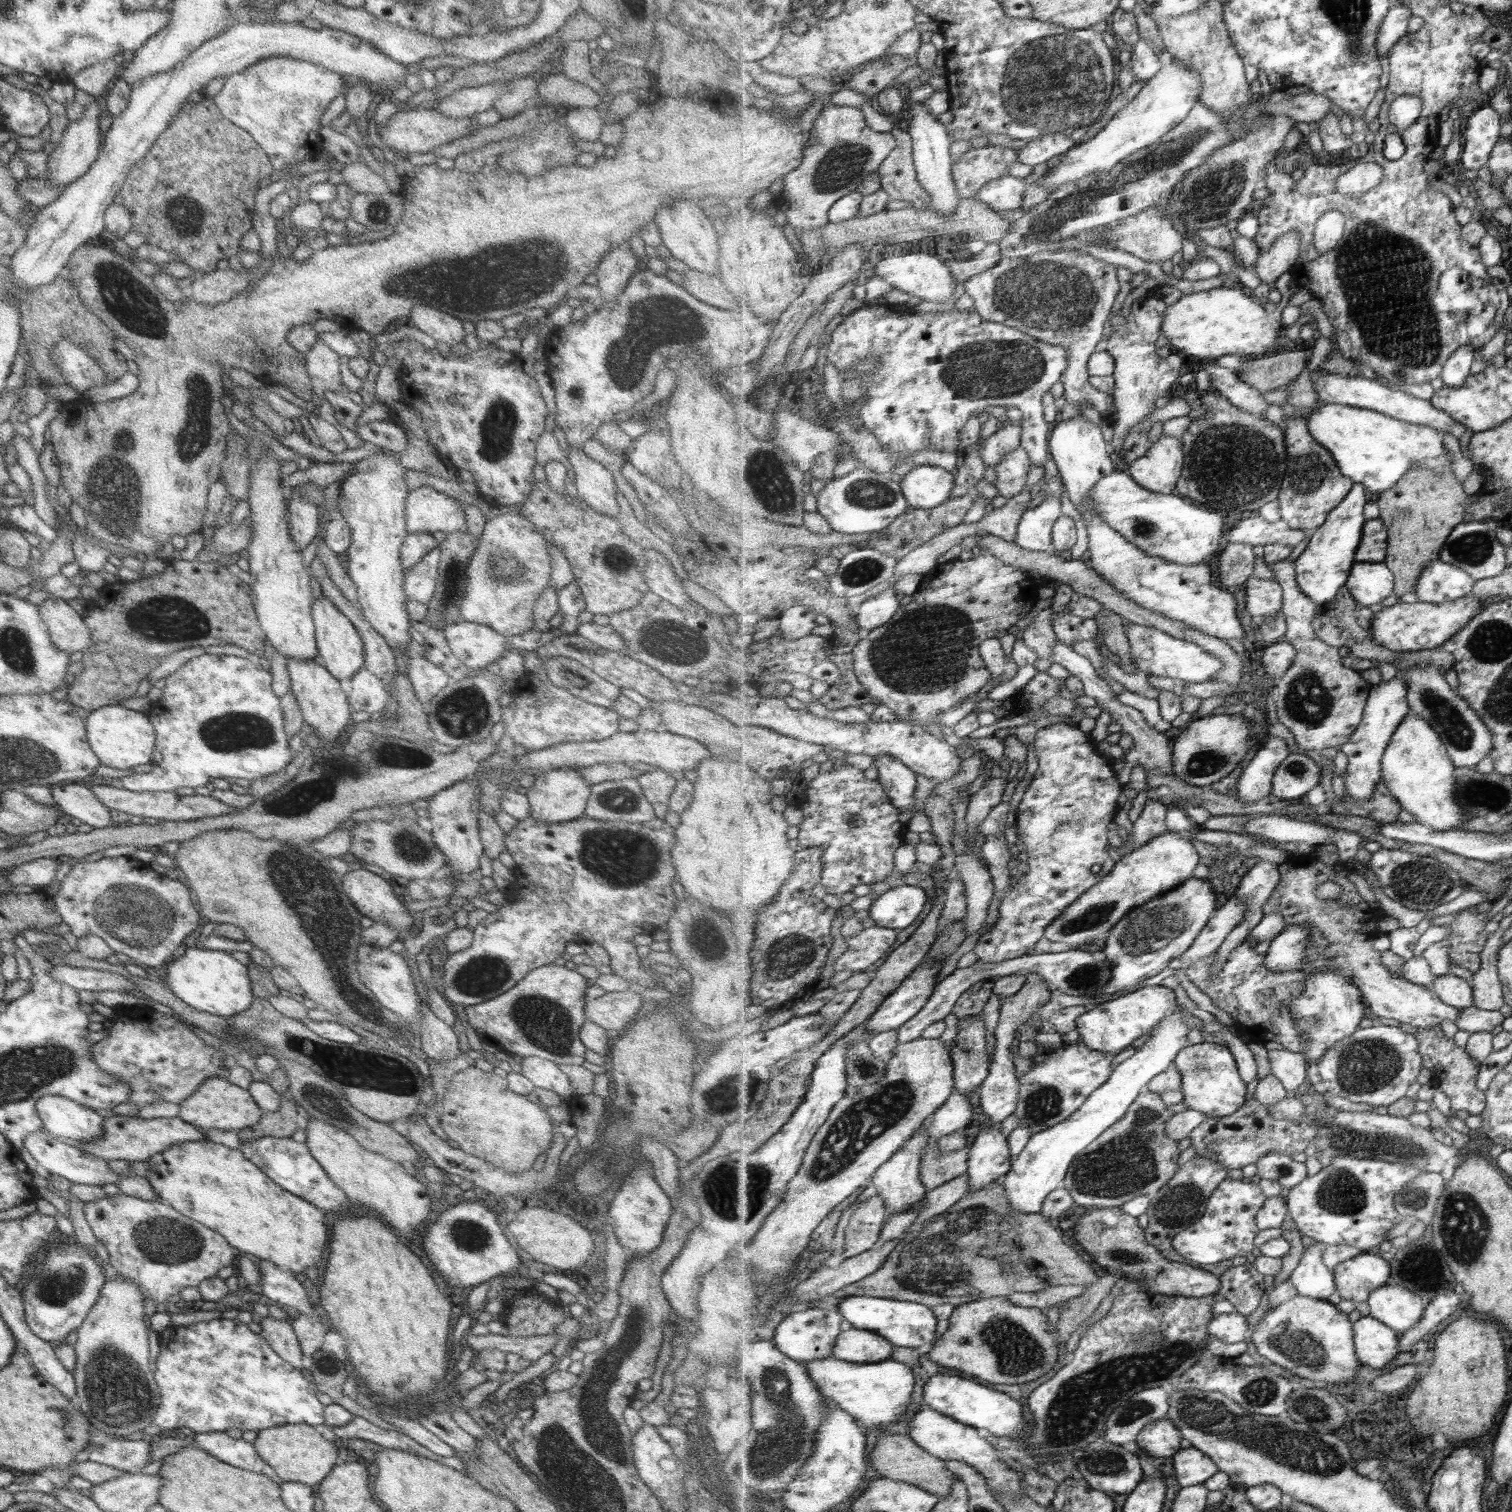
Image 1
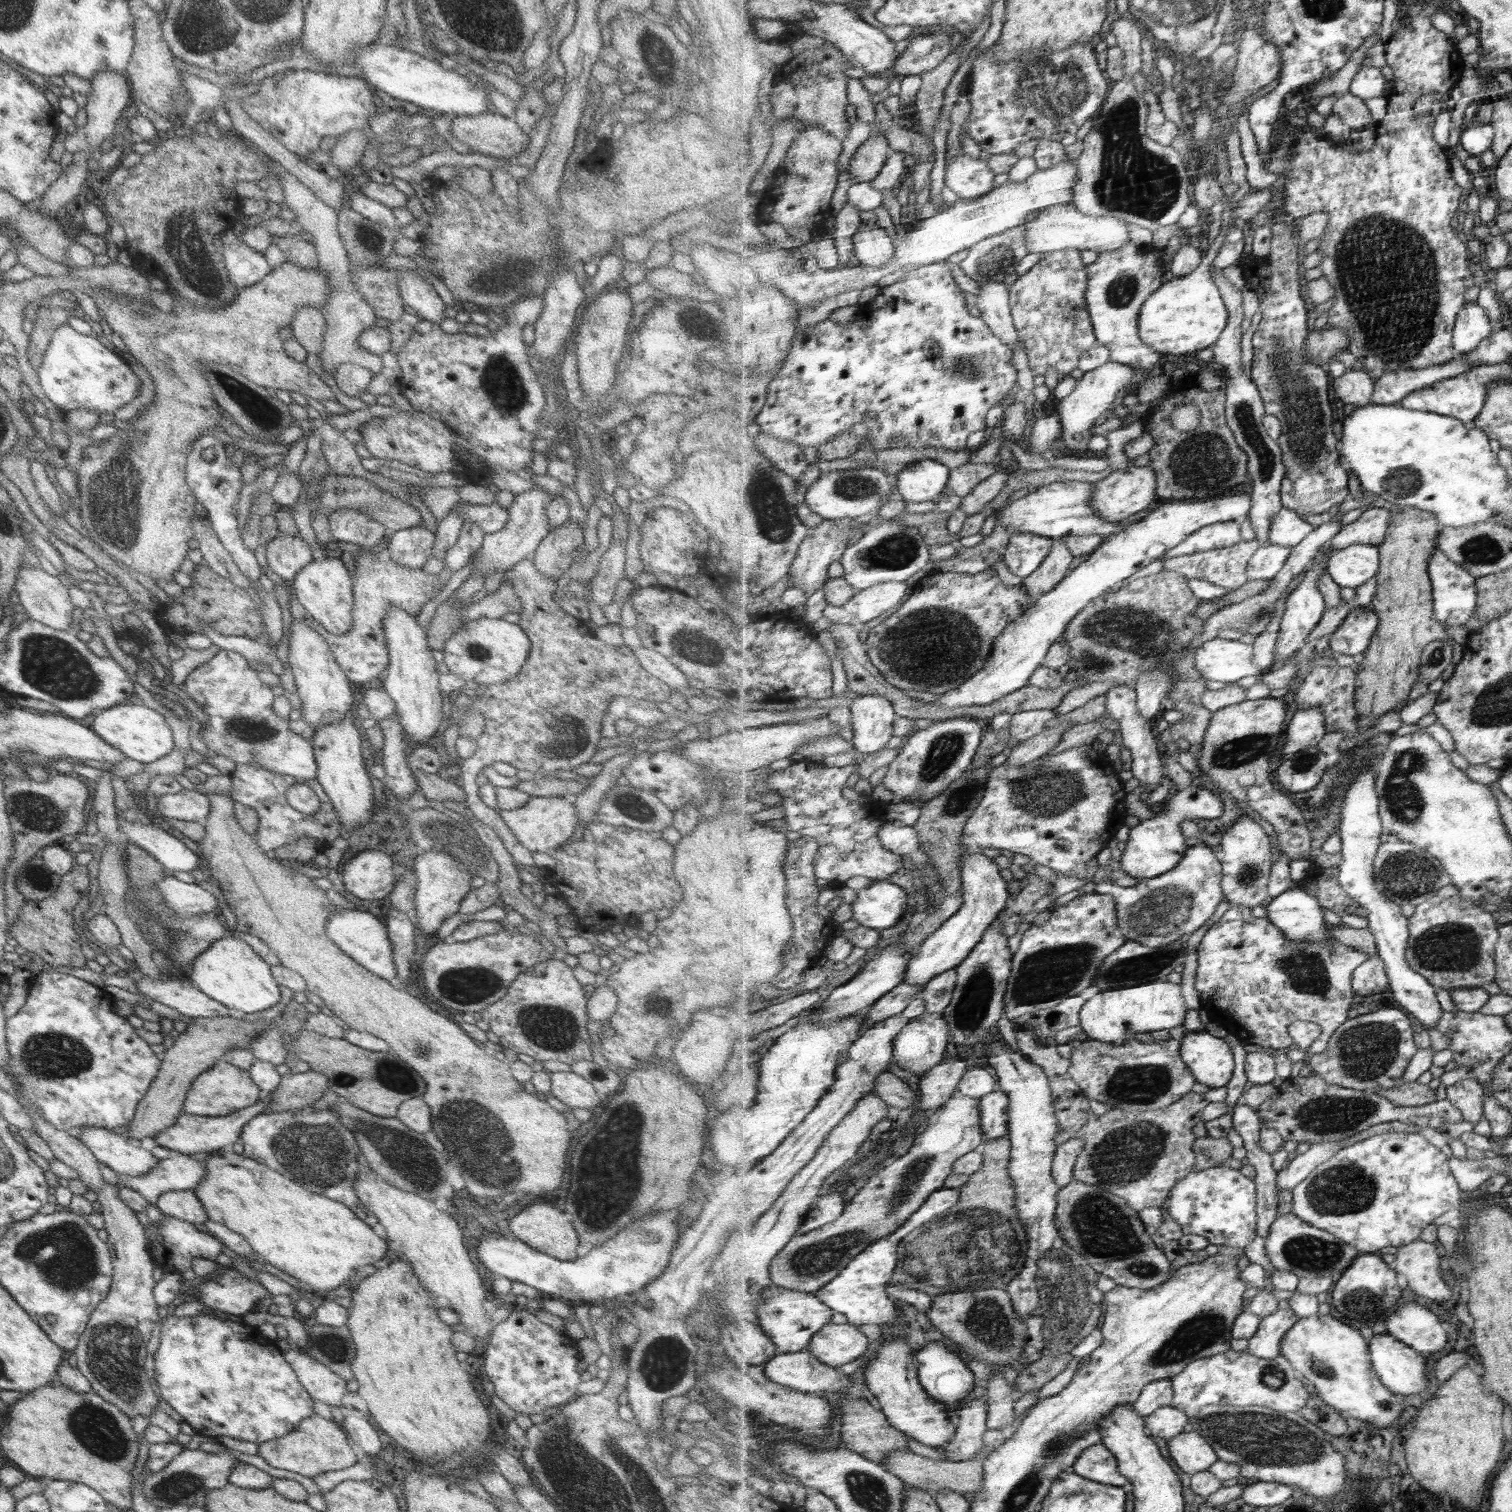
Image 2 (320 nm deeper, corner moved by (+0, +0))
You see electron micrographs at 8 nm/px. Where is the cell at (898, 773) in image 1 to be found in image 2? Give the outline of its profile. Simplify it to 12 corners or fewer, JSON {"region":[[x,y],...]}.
{"region":[[883,696],[852,700],[855,748],[876,756],[898,718]]}

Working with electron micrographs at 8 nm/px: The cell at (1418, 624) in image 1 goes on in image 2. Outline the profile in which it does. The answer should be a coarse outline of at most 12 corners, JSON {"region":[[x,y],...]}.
{"region":[[1356,606],[1330,638],[1334,654],[1364,655],[1381,620]]}

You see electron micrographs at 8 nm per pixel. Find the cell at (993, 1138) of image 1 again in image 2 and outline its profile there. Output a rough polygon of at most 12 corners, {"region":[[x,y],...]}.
{"region":[[1004,1090],[981,1099],[986,1140],[1009,1135],[1010,1099]]}

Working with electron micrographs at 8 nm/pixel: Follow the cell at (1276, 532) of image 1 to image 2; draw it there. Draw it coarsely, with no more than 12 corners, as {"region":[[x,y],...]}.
{"region":[[1240,521],[1206,526],[1159,560],[1233,546]]}

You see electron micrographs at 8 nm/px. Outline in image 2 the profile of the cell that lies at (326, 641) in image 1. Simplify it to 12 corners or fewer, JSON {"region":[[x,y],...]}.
{"region":[[312,559],[292,594],[331,637],[351,630],[352,579],[341,560]]}

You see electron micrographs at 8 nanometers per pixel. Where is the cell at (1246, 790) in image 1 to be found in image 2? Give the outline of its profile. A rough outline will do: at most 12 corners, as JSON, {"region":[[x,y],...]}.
{"region":[[1297,710],[1281,756],[1318,746],[1327,734],[1322,710]]}

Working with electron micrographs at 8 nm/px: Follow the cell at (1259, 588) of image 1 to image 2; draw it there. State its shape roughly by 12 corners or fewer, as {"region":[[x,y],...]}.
{"region":[[1267,541],[1250,560],[1250,580],[1269,580],[1285,566],[1291,547]]}

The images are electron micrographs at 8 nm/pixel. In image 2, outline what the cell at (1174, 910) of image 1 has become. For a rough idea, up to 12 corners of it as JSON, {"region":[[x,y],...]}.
{"region":[[1205,842],[1132,887],[1105,879],[1129,941],[1151,948],[1198,931],[1226,898]]}

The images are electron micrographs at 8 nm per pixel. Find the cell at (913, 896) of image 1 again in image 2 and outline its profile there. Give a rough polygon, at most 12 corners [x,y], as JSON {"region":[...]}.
{"region":[[876,881],[857,892],[853,919],[886,929],[907,912],[902,886]]}

